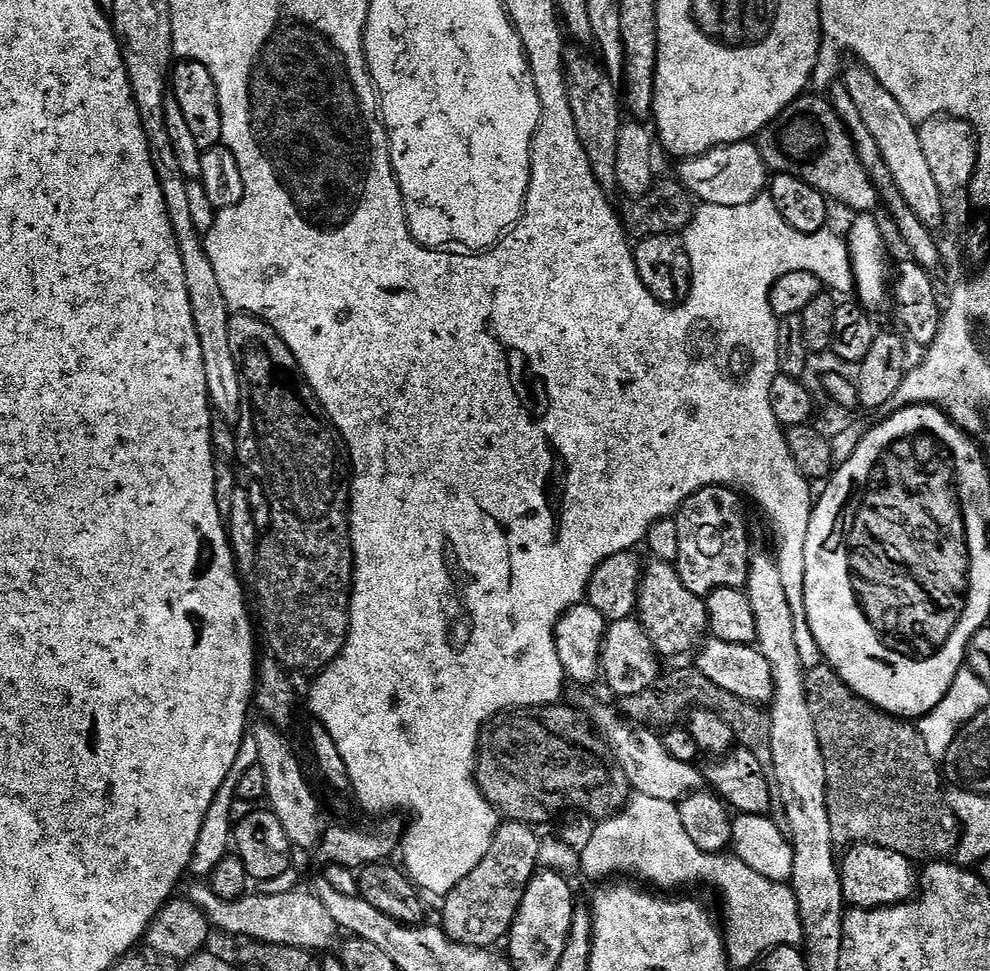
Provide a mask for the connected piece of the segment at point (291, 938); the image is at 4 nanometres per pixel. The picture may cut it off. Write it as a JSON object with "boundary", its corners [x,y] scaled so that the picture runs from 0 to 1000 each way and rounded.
{"boundary":[[[198,908],[188,923],[206,938],[215,957],[223,956],[234,964],[246,964],[242,966],[264,972],[293,974],[316,982],[330,981],[334,977],[331,975],[340,971],[341,957],[337,945],[333,945],[329,933],[325,933],[323,926],[311,917],[264,923],[247,921],[239,927],[225,927],[215,921],[209,909]]]}

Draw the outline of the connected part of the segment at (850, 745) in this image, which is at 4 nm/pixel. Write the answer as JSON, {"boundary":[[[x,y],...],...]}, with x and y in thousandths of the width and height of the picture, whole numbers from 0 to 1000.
{"boundary":[[[834,682],[824,688],[815,689],[814,708],[816,710],[816,726],[820,728],[822,752],[826,752],[826,768],[830,768],[830,785],[834,785],[834,826],[838,838],[838,855],[840,856],[841,866],[848,871],[860,871],[862,869],[891,871],[895,875],[903,875],[907,880],[918,884],[930,882],[930,887],[933,888],[940,887],[945,883],[961,883],[964,874],[970,869],[970,844],[958,828],[951,788],[939,777],[939,772],[935,772],[935,764],[931,761],[928,749],[920,740],[900,737],[897,733],[893,733],[879,723],[875,723],[867,715],[863,715],[863,711],[859,711],[859,706],[855,706],[855,702],[851,702],[851,698],[846,698],[846,694]]]}

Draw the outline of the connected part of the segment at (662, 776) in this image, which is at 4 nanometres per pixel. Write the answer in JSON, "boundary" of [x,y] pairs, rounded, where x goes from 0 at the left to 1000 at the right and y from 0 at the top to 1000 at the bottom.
{"boundary":[[[616,729],[604,730],[602,739],[600,738],[600,746],[608,755],[613,773],[622,774],[621,790],[632,797],[635,808],[645,819],[686,826],[698,816],[708,815],[708,792],[706,795],[703,787],[685,785],[685,781],[677,781],[677,777],[671,770],[670,761],[658,749],[643,748],[633,740],[627,739],[620,729],[619,731]]]}

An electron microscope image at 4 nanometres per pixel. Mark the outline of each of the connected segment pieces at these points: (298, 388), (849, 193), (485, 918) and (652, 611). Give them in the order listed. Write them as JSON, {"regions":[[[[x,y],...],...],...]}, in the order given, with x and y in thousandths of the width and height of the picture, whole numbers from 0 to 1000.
{"regions":[[[[234,323],[230,331],[232,361],[236,364],[242,386],[242,432],[236,437],[238,470],[255,489],[254,493],[269,505],[275,526],[275,540],[259,563],[257,586],[263,639],[271,658],[270,670],[296,693],[319,694],[343,677],[352,656],[352,619],[358,584],[356,547],[352,545],[352,525],[356,518],[352,460],[307,391],[297,365],[293,365],[283,345],[260,325]]],[[[813,97],[794,109],[784,124],[768,135],[766,151],[772,170],[781,178],[797,177],[799,181],[808,181],[836,203],[837,207],[844,209],[845,206],[862,214],[862,219],[884,219],[885,210],[887,214],[890,209],[890,199],[885,197],[883,187],[875,179],[857,131],[851,122],[846,122],[839,102],[831,98]]],[[[522,844],[506,848],[501,854],[495,875],[491,875],[491,884],[487,884],[487,888],[483,888],[483,892],[479,892],[479,896],[475,896],[475,900],[471,900],[471,904],[467,904],[467,908],[447,924],[446,955],[456,968],[496,977],[512,965],[533,909],[546,889],[547,865],[541,862],[541,857],[538,850],[524,849]]],[[[662,575],[656,578],[648,585],[646,615],[642,621],[646,644],[668,677],[687,676],[690,671],[702,673],[716,654],[712,615],[697,612],[697,608],[689,604],[689,595],[676,578]]]]}

